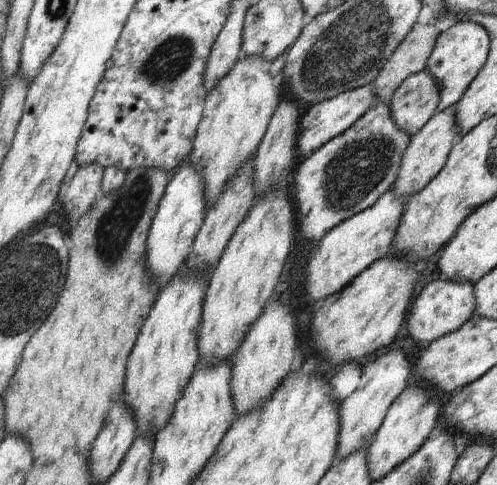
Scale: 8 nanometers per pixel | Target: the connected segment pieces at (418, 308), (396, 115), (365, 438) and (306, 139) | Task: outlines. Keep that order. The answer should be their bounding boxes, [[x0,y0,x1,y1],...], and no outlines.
[[408,280,475,342],[388,69,439,137],[331,350,412,466],[296,84,376,156]]

